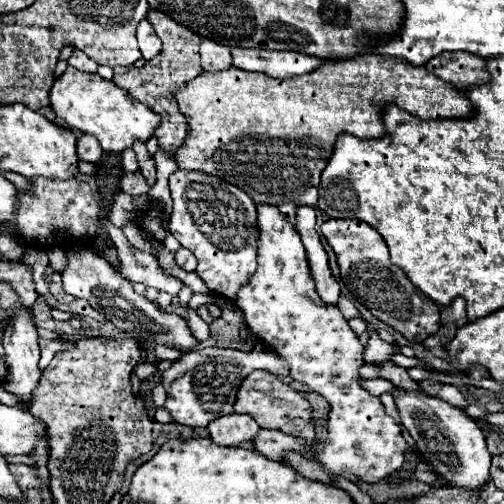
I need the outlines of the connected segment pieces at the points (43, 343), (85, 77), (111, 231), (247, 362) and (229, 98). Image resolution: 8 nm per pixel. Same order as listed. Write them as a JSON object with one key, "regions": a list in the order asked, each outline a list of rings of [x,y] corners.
{"regions":[[[[40,338],[40,363],[38,363],[38,367],[44,371],[46,367],[48,367],[48,363],[50,363],[50,359],[54,357],[54,353],[56,351],[64,351],[64,349],[72,349],[72,347],[76,347],[76,341],[72,341],[72,339],[42,339]]],[[[68,67],[52,85],[50,107],[54,113],[64,119],[70,127],[94,135],[104,151],[120,153],[126,147],[132,147],[136,139],[148,141],[154,135],[154,129],[160,123],[160,117],[150,111],[146,105],[132,99],[116,83],[102,79],[98,73],[80,73],[78,69]]],[[[108,217],[102,219],[102,227],[106,229],[106,235],[108,239],[112,241],[112,245],[118,249],[118,259],[120,259],[120,267],[118,271],[122,273],[122,277],[126,277],[128,281],[136,283],[144,283],[148,287],[154,287],[154,289],[160,289],[160,291],[166,291],[170,293],[172,297],[178,295],[178,291],[184,287],[184,283],[168,273],[164,273],[164,269],[160,267],[160,263],[156,261],[154,255],[150,253],[144,253],[136,247],[132,247],[122,229],[114,227]]],[[[206,347],[184,353],[178,361],[172,363],[170,369],[162,373],[162,385],[166,389],[164,407],[170,411],[176,423],[188,427],[206,427],[216,417],[232,413],[232,405],[236,401],[236,393],[240,383],[256,369],[266,369],[276,377],[286,377],[286,365],[274,355],[274,351],[238,351],[238,349],[222,349],[222,347]]],[[[376,53],[328,63],[310,75],[296,79],[264,77],[262,73],[248,73],[232,65],[220,73],[200,73],[188,85],[176,89],[174,97],[188,121],[188,137],[176,151],[176,157],[172,157],[178,169],[218,175],[220,179],[244,189],[244,193],[248,193],[256,203],[268,203],[274,207],[284,201],[294,201],[296,205],[310,205],[316,209],[320,173],[332,155],[336,137],[340,133],[350,133],[362,139],[382,137],[384,127],[380,111],[386,103],[406,107],[408,113],[420,119],[468,117],[472,113],[472,103],[450,83],[434,77],[424,67],[412,67],[406,61],[380,57]]]]}

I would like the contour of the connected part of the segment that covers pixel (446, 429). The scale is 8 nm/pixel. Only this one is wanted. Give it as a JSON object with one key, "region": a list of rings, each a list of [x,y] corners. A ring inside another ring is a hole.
{"region":[[[398,389],[394,397],[402,425],[410,431],[420,453],[432,465],[432,469],[446,481],[446,485],[460,489],[482,489],[490,481],[492,455],[488,451],[484,431],[472,417],[438,397],[424,395],[422,391],[414,393]]]}

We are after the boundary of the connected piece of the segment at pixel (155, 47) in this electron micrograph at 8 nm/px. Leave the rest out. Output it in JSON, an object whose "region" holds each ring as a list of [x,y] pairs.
{"region":[[[142,19],[142,21],[138,23],[136,37],[138,37],[138,45],[140,45],[140,51],[142,51],[142,57],[144,57],[144,59],[152,59],[154,55],[160,53],[162,43],[160,43],[158,35],[154,33],[152,23],[150,23],[148,19]]]}

